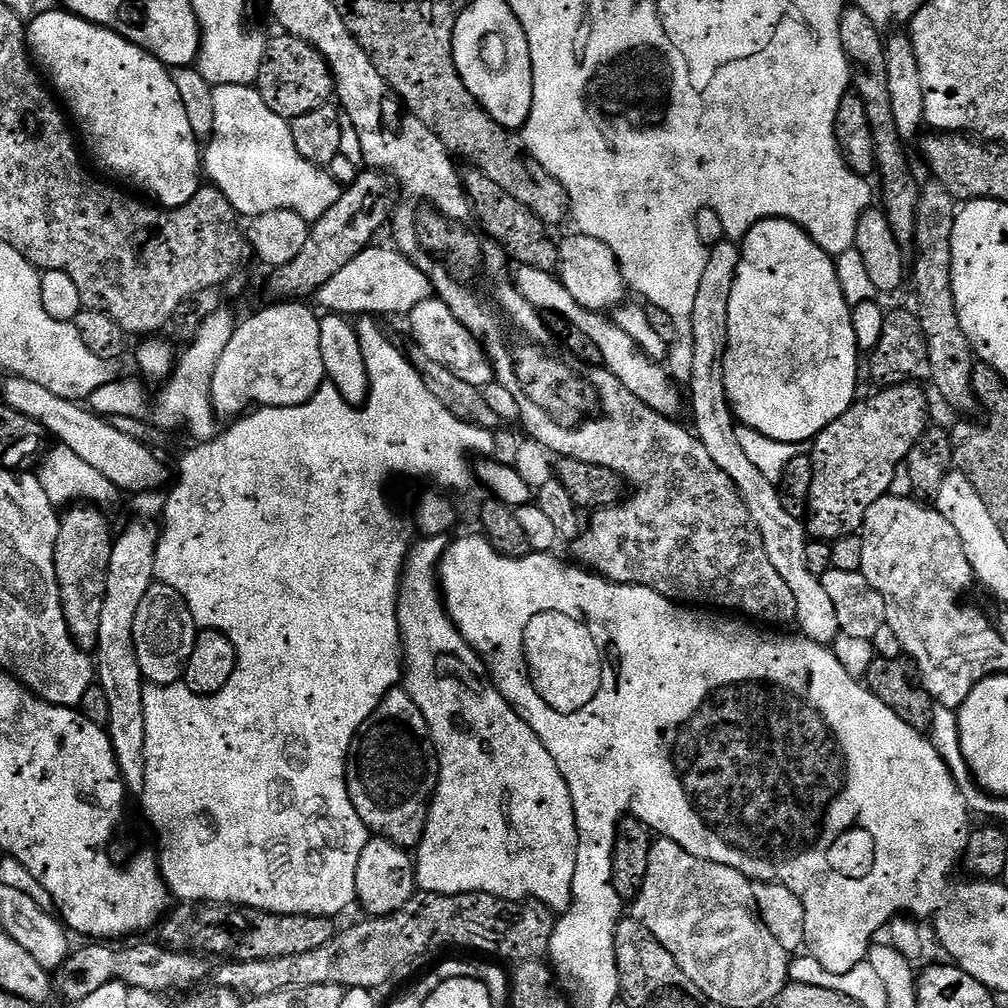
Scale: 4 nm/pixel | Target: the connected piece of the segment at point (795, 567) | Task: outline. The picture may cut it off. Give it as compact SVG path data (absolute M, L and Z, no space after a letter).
M721 242L715 244L713 248L707 253L708 261L706 262L706 270L702 273L702 286L698 286L698 295L694 298L694 314L692 315L692 325L694 326L694 350L690 354L690 361L692 360L692 370L688 374L688 392L686 388L686 396L692 399L692 424L694 434L702 442L702 446L706 446L707 452L710 453L710 458L714 458L715 464L718 466L718 470L722 470L722 474L726 474L726 478L730 478L730 482L734 482L734 486L738 490L738 494L742 498L742 502L746 506L746 510L750 510L750 518L754 522L754 526L758 530L758 534L762 538L762 546L766 546L766 558L770 558L770 562L774 566L774 570L778 570L778 575L782 577L782 582L786 582L790 586L791 593L794 594L795 605L797 607L797 616L795 623L798 625L799 631L808 640L813 640L819 644L825 646L832 646L838 635L840 635L840 627L838 626L838 614L834 614L834 602L830 602L830 598L826 594L826 586L822 586L819 576L810 574L809 568L806 567L806 546L809 542L809 535L806 531L805 525L802 523L801 517L790 514L786 510L784 505L784 497L781 489L777 487L773 480L766 478L766 474L761 474L758 471L758 466L753 466L750 462L750 457L742 451L742 446L738 442L738 434L736 433L738 427L738 421L732 414L732 407L728 401L728 395L726 394L726 378L724 377L724 359L726 358L726 342L728 341L728 327L730 326L730 294L734 287L734 274L738 274L738 262L740 261L740 246L736 242Z

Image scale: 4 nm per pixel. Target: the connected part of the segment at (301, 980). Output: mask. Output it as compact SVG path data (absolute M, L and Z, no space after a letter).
M417 891L410 902L402 906L402 910L389 916L364 918L361 924L345 932L344 929L337 931L336 937L326 942L326 946L318 946L318 950L310 950L307 954L289 954L286 958L273 960L224 962L217 972L215 969L214 980L216 976L215 983L219 987L239 992L244 998L302 986L377 990L415 956L424 956L447 944L453 944L456 948L473 948L476 952L489 952L492 958L501 961L519 962L543 957L556 929L557 919L557 913L536 900L507 900L485 892L443 896Z

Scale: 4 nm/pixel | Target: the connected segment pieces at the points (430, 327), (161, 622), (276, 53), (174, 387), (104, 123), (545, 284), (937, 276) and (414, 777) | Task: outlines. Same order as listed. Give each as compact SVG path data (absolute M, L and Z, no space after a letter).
M430 298L426 302L418 302L410 313L412 320L412 336L415 347L426 350L434 362L439 362L441 366L446 366L453 374L458 374L462 382L470 382L470 386L484 388L487 384L493 383L494 373L492 361L488 358L488 353L484 351L483 344L470 334L470 330L454 318L454 310L446 306L439 298Z
M152 583L150 590L146 590L146 598L142 598L138 619L134 622L134 646L145 681L152 686L171 686L183 681L197 635L196 619L186 598L170 586Z
M279 35L274 38L272 36L267 41L260 76L254 84L262 94L266 106L290 122L302 114L310 114L310 110L325 107L333 99L334 77L331 66L315 46L297 36Z
M228 308L207 313L197 338L183 349L184 356L182 352L175 365L175 371L163 385L165 388L157 394L156 401L152 404L152 415L148 414L148 392L144 389L146 384L140 378L137 378L138 380L117 378L106 382L106 386L98 386L98 390L94 390L94 394L88 396L87 407L96 415L105 418L117 415L148 420L150 416L151 422L159 428L165 430L185 428L196 442L214 439L218 435L218 428L216 428L218 417L212 408L212 379L226 346L230 346L230 338L234 334L237 323L237 317L232 317L232 312Z
M67 10L59 11L44 13L41 11L32 16L26 28L28 51L33 61L38 65L39 71L47 77L50 84L50 79L52 79L53 85L51 84L51 87L54 89L55 95L62 101L63 107L70 113L78 132L78 127L80 127L81 133L79 132L79 135L82 137L82 144L86 152L86 147L88 147L89 153L87 152L87 155L89 157L92 155L110 175L117 176L118 179L125 180L126 183L133 184L134 187L141 188L144 192L149 192L153 196L151 199L159 202L163 207L186 206L186 202L190 202L190 198L194 198L194 194L202 186L202 144L201 141L197 140L194 130L190 130L190 118L186 118L186 106L182 102L182 98L178 98L178 86L174 86L171 71L148 52L143 52L137 44L129 42L125 36L119 36L118 33L112 32L108 28L102 28L99 24L92 24L89 20L83 20L81 16L74 16Z
M519 265L514 272L514 283L522 294L522 298L526 298L526 302L530 302L530 306L539 308L544 314L557 312L562 319L572 323L571 327L575 331L586 334L586 338L590 338L590 342L594 342L594 346L598 346L598 350L602 350L603 367L612 372L614 378L618 378L618 382L626 390L630 390L630 394L634 394L634 398L638 398L647 408L658 414L669 418L679 417L680 396L682 400L681 389L679 392L672 385L672 380L668 377L667 370L664 369L665 365L651 360L634 342L634 338L630 338L618 327L615 319L599 312L591 312L589 308L575 300L560 280L559 275L546 270L534 270L534 266Z
M935 178L929 179L929 184L921 187L920 201L916 207L916 266L913 270L911 267L910 280L916 283L914 311L920 319L930 354L930 384L940 391L941 398L950 407L964 412L960 414L972 414L978 408L972 389L974 353L962 330L962 322L958 322L952 289L952 235L957 211L958 201Z
M403 687L391 688L386 698L382 698L378 710L374 710L374 714L356 731L352 751L348 753L348 793L350 802L354 802L354 810L358 810L358 818L362 818L369 833L379 839L394 842L405 850L419 848L428 821L428 806L439 776L440 758L426 718L422 718L422 710L418 710L414 698L410 698Z

